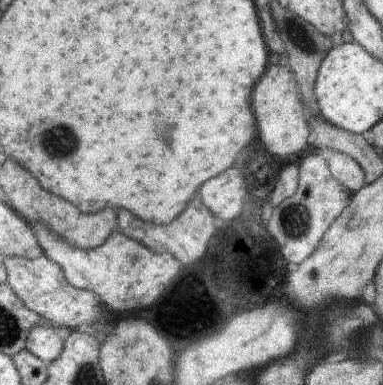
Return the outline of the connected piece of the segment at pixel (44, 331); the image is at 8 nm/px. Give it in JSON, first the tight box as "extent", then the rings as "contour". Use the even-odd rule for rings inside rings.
{"extent":[25,322,63,363],"contour":[[[49,322],[40,323],[28,333],[25,350],[47,363],[56,361],[63,351],[63,335]]]}

